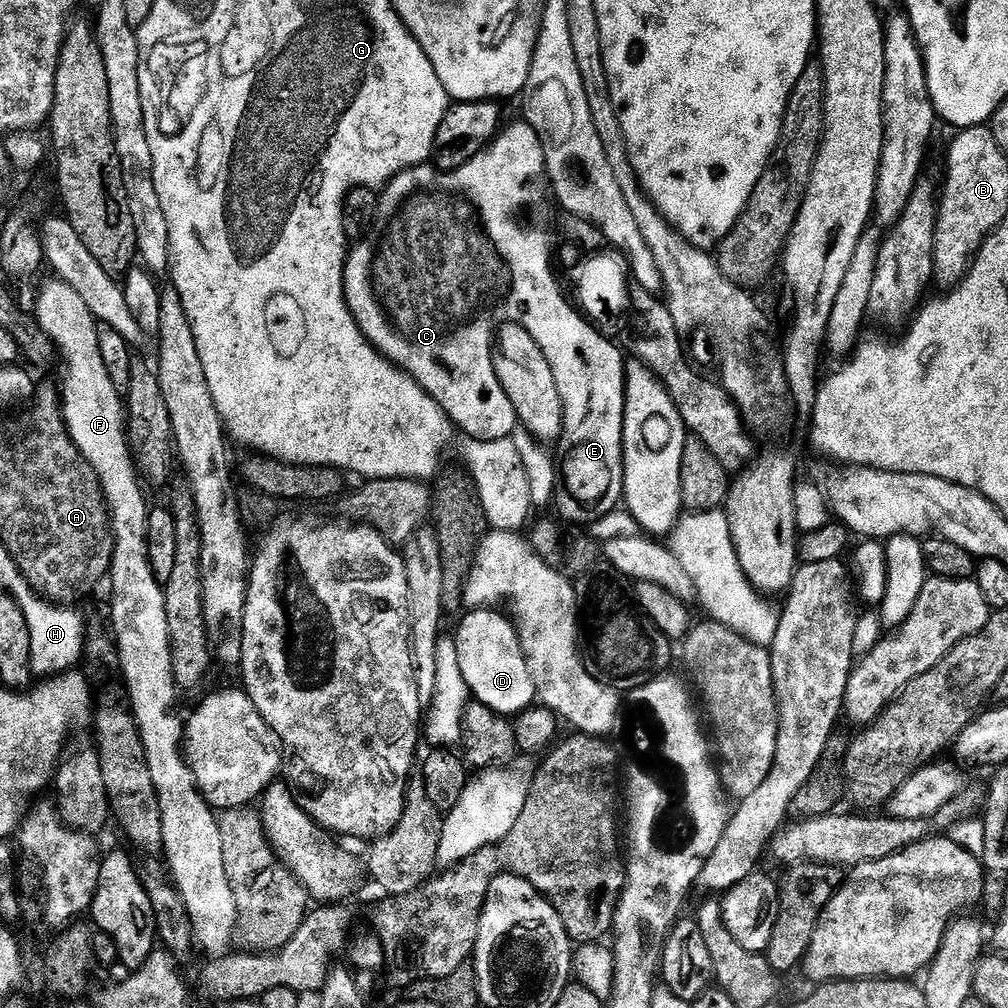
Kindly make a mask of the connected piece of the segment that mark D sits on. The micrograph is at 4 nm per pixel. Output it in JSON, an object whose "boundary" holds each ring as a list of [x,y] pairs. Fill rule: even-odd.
{"boundary":[[[486,608],[469,611],[460,629],[454,632],[456,666],[459,679],[468,683],[469,690],[476,695],[473,697],[479,703],[502,716],[512,718],[529,709],[538,693],[528,658],[524,654],[524,646],[520,642],[520,633],[516,631],[515,623],[501,612]]]}

